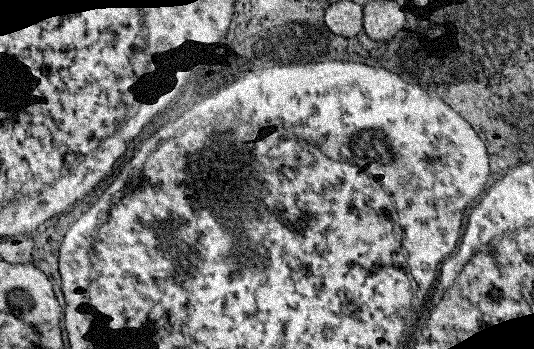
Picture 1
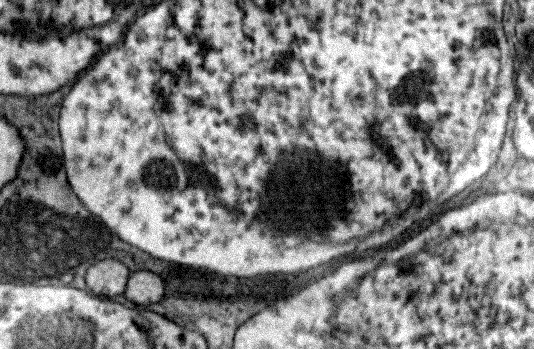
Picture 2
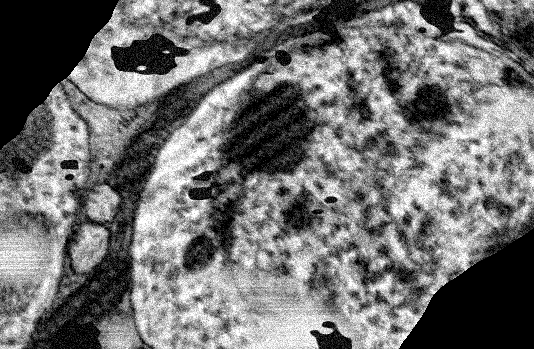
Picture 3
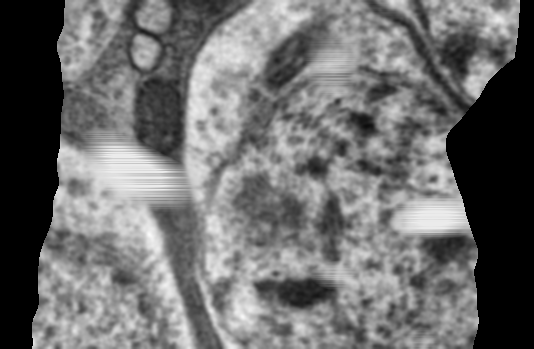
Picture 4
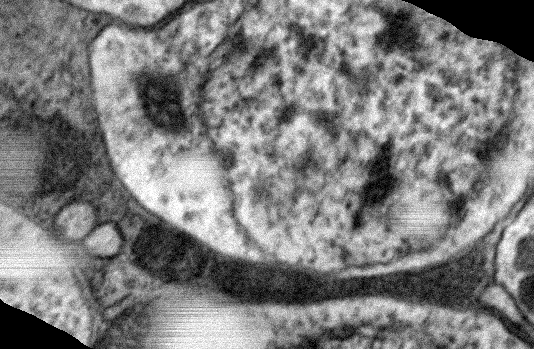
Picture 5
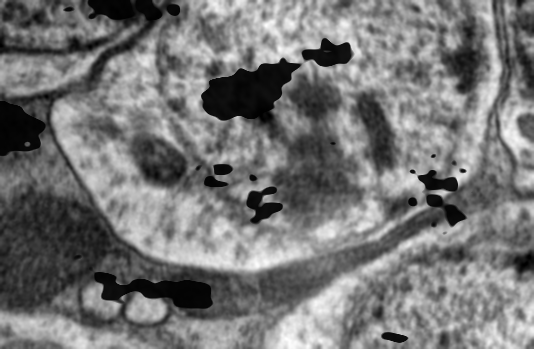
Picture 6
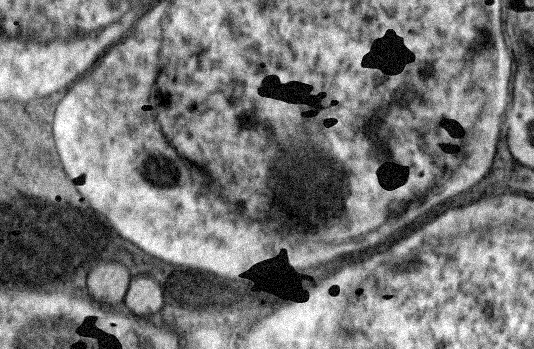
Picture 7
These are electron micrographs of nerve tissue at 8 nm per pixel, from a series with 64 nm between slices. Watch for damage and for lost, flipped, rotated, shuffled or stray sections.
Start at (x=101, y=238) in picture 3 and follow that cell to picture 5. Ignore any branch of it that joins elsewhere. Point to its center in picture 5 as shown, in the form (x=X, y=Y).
(x=75, y=223)

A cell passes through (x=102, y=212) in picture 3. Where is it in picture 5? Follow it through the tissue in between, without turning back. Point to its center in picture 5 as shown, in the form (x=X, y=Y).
(x=103, y=242)

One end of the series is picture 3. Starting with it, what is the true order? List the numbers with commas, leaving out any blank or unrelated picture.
3, 2, 7, 1, 6, 4, 5

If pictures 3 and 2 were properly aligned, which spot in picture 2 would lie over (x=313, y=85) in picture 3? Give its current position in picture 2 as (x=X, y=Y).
(x=368, y=188)

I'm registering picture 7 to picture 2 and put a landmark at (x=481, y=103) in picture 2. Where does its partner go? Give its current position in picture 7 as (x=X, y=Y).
(x=476, y=109)

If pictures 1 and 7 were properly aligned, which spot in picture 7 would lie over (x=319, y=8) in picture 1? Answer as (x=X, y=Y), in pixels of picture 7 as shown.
(x=165, y=316)

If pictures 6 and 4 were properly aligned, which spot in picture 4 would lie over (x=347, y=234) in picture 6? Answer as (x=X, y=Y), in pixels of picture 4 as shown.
(x=206, y=243)

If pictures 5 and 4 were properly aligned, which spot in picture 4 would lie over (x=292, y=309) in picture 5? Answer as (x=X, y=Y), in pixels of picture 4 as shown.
(x=157, y=244)

